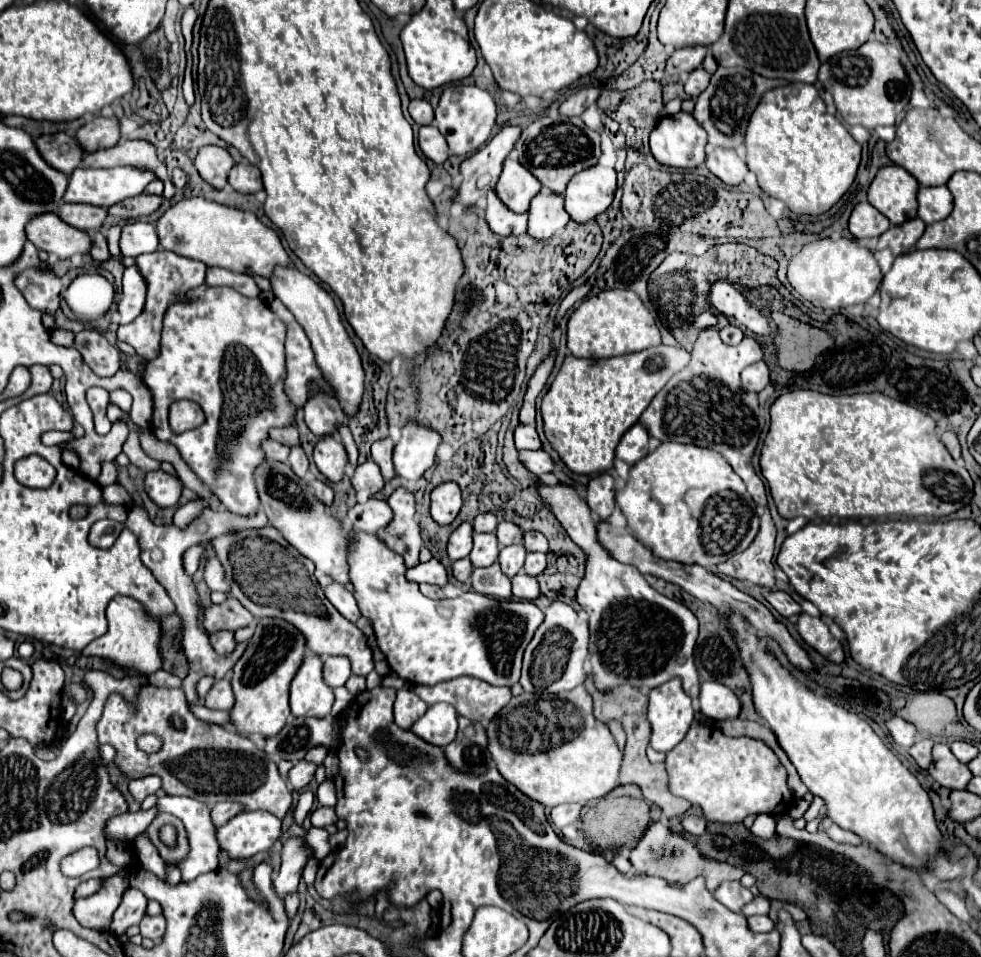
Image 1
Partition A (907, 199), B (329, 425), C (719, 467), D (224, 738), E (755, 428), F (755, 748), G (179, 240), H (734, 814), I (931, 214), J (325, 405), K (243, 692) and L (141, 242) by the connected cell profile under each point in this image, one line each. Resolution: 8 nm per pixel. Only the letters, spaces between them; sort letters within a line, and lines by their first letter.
A
B J
C
D
E
F H
G
I
K
L

